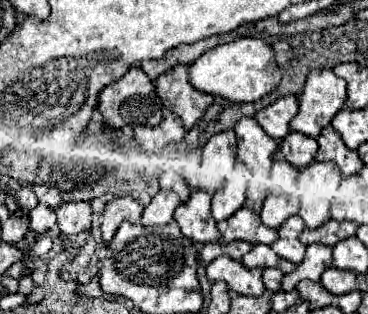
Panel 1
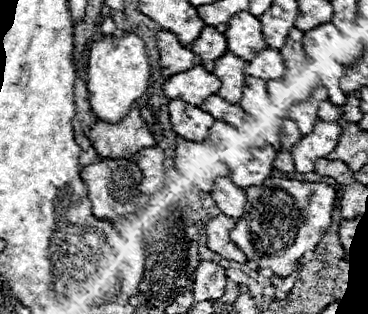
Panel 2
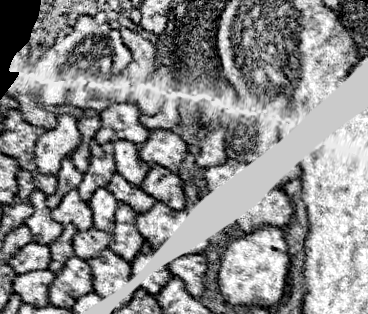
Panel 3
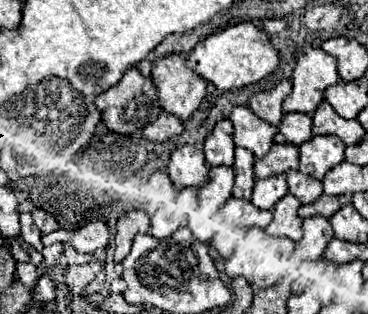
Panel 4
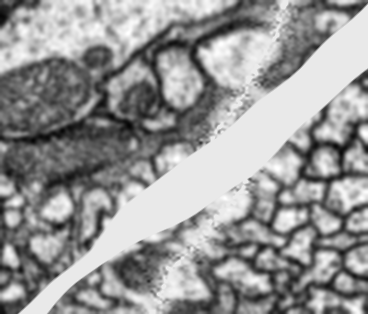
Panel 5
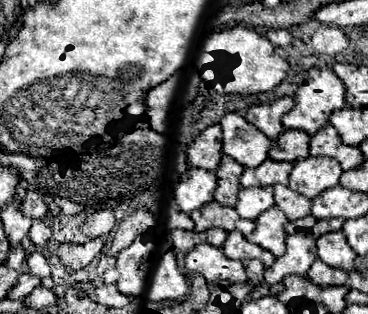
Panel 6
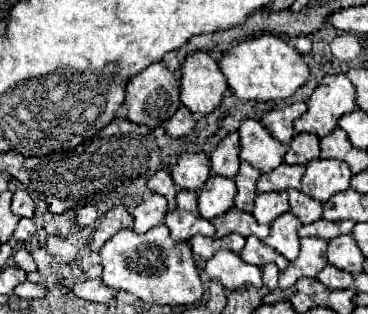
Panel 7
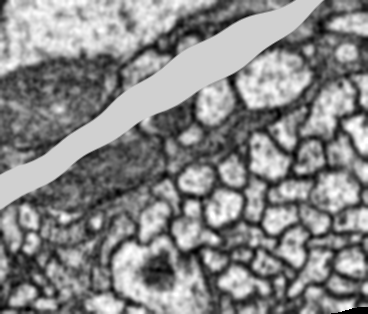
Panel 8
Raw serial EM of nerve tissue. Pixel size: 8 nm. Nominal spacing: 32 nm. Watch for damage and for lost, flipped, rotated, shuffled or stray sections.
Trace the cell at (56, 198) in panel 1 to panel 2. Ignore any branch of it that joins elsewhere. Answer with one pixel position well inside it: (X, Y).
(182, 304)

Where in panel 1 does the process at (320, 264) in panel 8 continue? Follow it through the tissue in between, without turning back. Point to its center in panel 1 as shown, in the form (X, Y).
(319, 258)

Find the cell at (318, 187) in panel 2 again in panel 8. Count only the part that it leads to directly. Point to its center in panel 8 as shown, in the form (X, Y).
(172, 285)

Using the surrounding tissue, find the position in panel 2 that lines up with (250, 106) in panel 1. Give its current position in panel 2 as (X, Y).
(154, 77)

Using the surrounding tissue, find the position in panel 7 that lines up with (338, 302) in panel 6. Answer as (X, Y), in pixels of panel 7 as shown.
(346, 305)

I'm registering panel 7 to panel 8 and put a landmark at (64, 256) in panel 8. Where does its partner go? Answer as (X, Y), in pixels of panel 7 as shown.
(55, 243)

